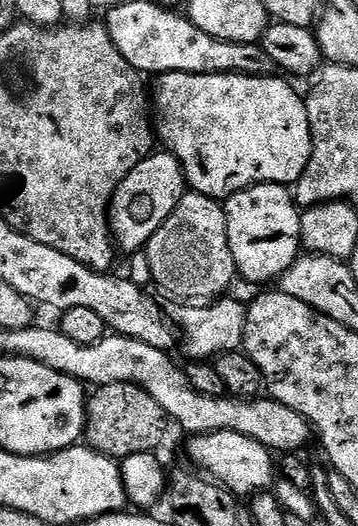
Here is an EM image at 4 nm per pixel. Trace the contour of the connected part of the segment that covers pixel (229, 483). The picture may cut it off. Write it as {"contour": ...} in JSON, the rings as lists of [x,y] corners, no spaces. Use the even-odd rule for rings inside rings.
{"contour":[[[222,430],[212,434],[197,434],[188,442],[191,443],[187,446],[187,454],[196,462],[194,465],[236,496],[262,494],[270,491],[277,481],[277,462],[272,451],[249,436],[241,436],[241,432]]]}

